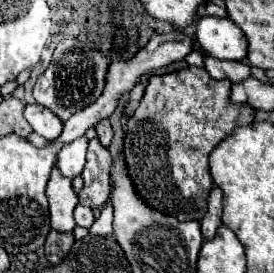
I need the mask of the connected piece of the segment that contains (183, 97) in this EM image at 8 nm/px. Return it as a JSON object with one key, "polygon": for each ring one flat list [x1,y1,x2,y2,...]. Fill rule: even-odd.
{"polygon":[[188,66,184,70,176,70,162,76,150,76,144,98,140,100,138,108,126,122,122,154,126,162,126,170,138,190,138,196,154,210,174,216,180,222,186,220,202,220,208,206,208,194,212,188,212,178,208,172,208,154,212,148,222,142,226,136,232,134,236,126,248,126,254,122,254,110,250,106,240,106,230,102,230,80,212,80,204,68],[166,172,170,174,170,184,180,192,176,198,176,190,172,198,166,198]]}

